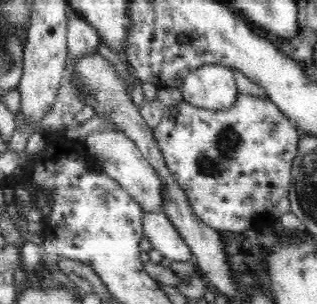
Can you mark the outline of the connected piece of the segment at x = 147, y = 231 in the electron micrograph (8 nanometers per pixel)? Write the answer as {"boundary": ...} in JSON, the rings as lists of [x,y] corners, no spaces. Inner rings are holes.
{"boundary":[[[144,211],[141,221],[144,237],[163,258],[173,262],[195,262],[191,249],[163,211]]]}

